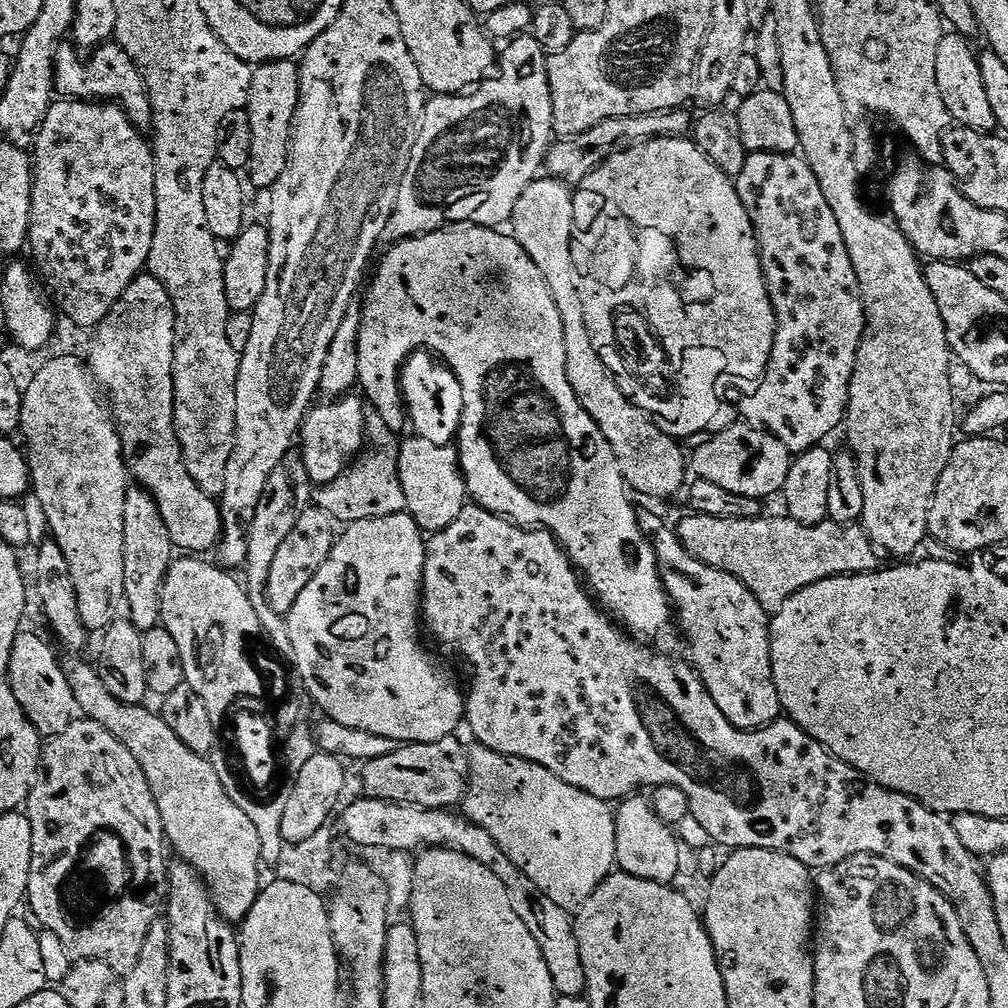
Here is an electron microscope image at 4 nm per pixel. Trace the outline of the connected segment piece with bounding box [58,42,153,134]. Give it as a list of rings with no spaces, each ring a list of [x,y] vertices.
[[[115,42],[101,44],[99,48],[91,53],[92,56],[83,64],[76,55],[77,49],[68,46],[59,53],[58,60],[62,65],[62,71],[70,79],[77,81],[79,91],[97,88],[108,100],[117,104],[119,111],[127,116],[128,121],[136,127],[139,132],[145,134],[153,131],[152,126],[152,103],[148,97],[148,91],[144,85],[142,74],[136,68],[136,63],[126,54],[126,50]]]

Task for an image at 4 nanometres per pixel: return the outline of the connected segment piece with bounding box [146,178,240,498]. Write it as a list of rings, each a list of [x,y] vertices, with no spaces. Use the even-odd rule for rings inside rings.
[[[156,180],[156,229],[154,230],[154,246],[150,246],[150,258],[146,265],[147,271],[159,281],[159,283],[168,291],[168,297],[172,299],[172,308],[176,312],[176,353],[174,354],[174,366],[172,367],[172,376],[174,386],[176,387],[176,437],[180,439],[180,449],[184,455],[184,465],[194,478],[198,487],[207,491],[208,495],[216,498],[221,495],[224,486],[224,471],[232,457],[234,442],[236,441],[236,412],[235,409],[226,409],[222,402],[224,397],[231,397],[236,391],[238,382],[238,370],[240,369],[240,352],[232,345],[232,340],[228,337],[228,316],[230,309],[226,302],[226,282],[224,281],[224,263],[225,257],[220,256],[221,245],[218,243],[215,234],[212,233],[210,222],[206,222],[206,206],[202,202],[202,186],[178,186],[176,180]]]

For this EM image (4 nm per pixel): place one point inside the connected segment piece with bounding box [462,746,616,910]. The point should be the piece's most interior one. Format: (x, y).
(547, 827)

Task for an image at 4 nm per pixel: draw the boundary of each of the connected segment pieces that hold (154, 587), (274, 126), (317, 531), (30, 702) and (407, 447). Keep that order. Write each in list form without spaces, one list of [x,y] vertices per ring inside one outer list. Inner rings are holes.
[[[129,487],[124,511],[124,590],[122,599],[128,603],[127,619],[142,634],[160,624],[160,591],[174,559],[174,545],[156,499],[145,488]]]
[[[295,59],[270,60],[253,71],[247,106],[253,144],[250,146],[246,176],[249,176],[247,179],[250,184],[252,179],[254,187],[270,190],[278,182],[278,178],[282,178],[288,165],[298,105],[300,105],[300,69]]]
[[[310,506],[298,518],[294,530],[290,530],[290,538],[278,546],[278,554],[274,556],[274,566],[270,566],[266,604],[269,604],[280,618],[287,617],[289,610],[298,602],[298,594],[310,586],[314,574],[322,570],[326,558],[330,558],[332,548],[338,541],[338,521],[319,506]]]
[[[22,630],[16,636],[8,667],[8,680],[12,683],[14,698],[18,698],[18,706],[22,706],[28,721],[44,738],[62,734],[62,730],[66,730],[66,726],[72,724],[73,717],[78,712],[74,694],[68,696],[70,682],[64,684],[66,678],[63,672],[56,672],[56,667],[61,665],[61,661],[52,664],[52,658],[56,654],[53,646],[48,645],[42,637],[35,636],[28,630]],[[60,692],[64,692],[64,696],[60,696]]]
[[[411,438],[398,448],[398,479],[404,492],[407,513],[428,534],[435,534],[450,526],[462,514],[469,499],[464,473],[460,470],[457,449],[452,446]]]

